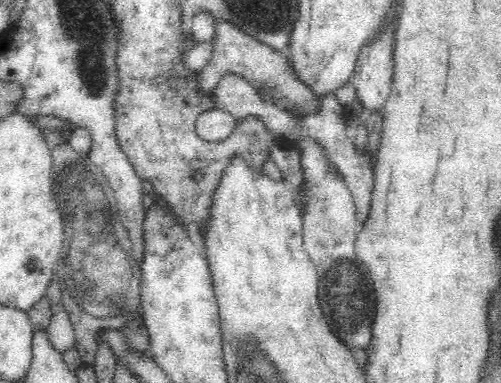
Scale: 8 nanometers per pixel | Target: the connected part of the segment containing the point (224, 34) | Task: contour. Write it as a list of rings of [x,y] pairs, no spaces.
[[[216,18],[216,30],[212,39],[213,57],[207,65],[200,69],[200,87],[205,90],[215,88],[222,76],[230,71],[244,77],[259,93],[272,99],[281,110],[305,116],[309,109],[321,111],[321,95],[317,95],[303,79],[297,75],[296,68],[288,60],[288,54],[277,52],[271,46],[265,45],[245,32],[237,29],[231,22],[223,22]]]

